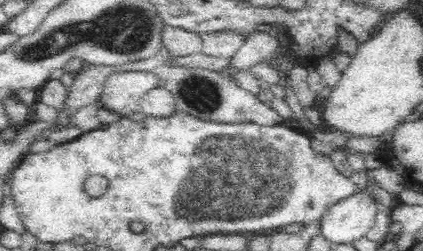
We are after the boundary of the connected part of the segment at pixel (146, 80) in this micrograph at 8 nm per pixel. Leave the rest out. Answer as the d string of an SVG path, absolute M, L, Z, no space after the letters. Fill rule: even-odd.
M153 71L114 72L108 76L99 103L120 116L128 116L131 111L141 111L142 98L161 85L160 77Z

